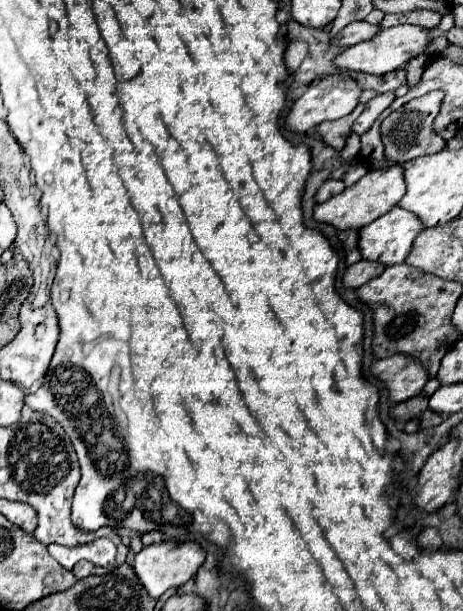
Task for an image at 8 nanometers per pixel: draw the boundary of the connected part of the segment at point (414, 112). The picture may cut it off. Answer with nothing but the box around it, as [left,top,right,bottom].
[381,90,445,162]

